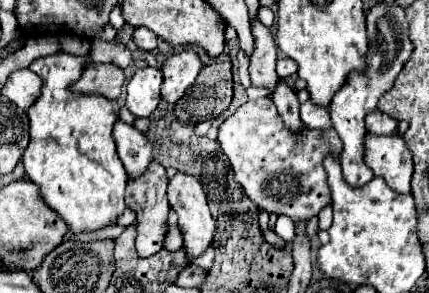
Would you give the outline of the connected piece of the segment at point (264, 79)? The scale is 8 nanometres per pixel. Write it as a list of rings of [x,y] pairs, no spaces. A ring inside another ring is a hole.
[[[259,17],[251,19],[251,33],[255,39],[255,49],[251,55],[251,65],[249,65],[249,73],[251,73],[251,81],[255,87],[267,87],[269,91],[275,89],[275,59],[277,59],[277,49],[275,49],[275,41],[271,35],[271,29],[265,27]]]

